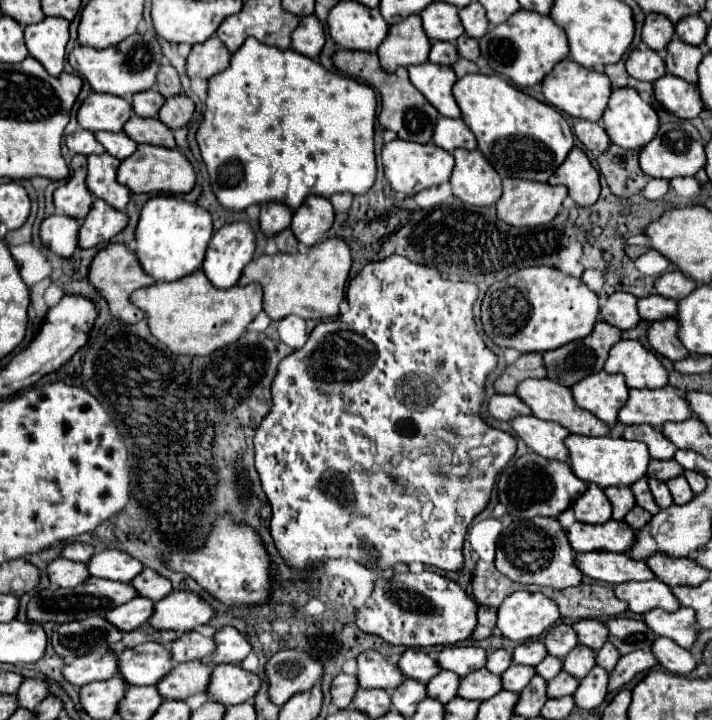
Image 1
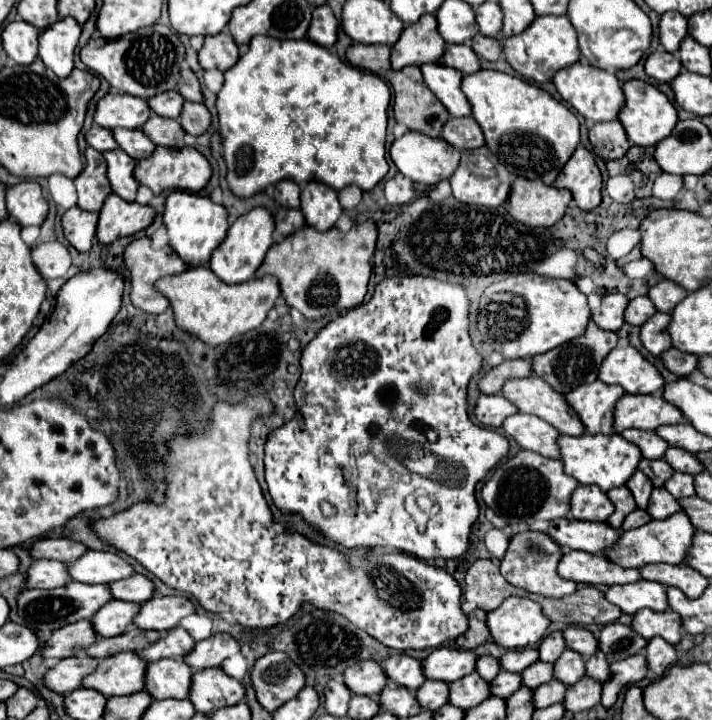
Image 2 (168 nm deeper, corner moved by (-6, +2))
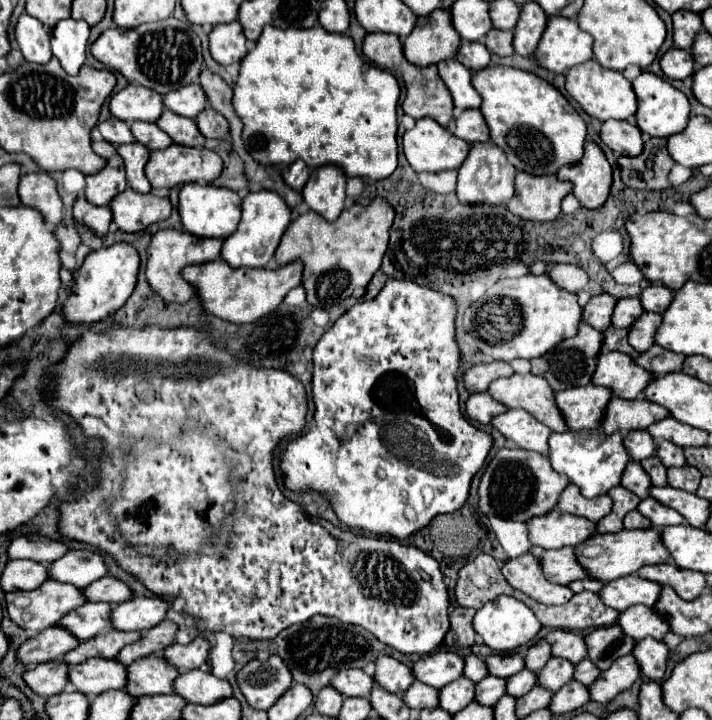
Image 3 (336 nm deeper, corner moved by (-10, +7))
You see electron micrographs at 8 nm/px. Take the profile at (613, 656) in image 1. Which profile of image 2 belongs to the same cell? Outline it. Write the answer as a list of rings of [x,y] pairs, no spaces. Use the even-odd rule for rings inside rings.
[[[600,649],[590,659],[586,659],[586,675],[594,677],[598,681],[608,681],[608,677],[610,677],[610,663],[604,657],[604,653],[600,653]]]

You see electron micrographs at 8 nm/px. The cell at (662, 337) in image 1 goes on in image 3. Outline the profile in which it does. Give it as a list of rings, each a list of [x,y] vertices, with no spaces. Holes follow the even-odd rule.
[[[642,312],[628,330],[628,344],[636,352],[646,352],[654,344],[654,334],[656,334],[660,322],[662,322],[660,314]]]

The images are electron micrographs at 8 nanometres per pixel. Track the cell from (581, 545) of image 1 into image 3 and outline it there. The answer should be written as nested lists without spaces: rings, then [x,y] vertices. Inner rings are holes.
[[[552,510],[544,516],[534,516],[526,520],[528,538],[534,548],[562,548],[576,546],[596,532],[596,524],[560,510]]]

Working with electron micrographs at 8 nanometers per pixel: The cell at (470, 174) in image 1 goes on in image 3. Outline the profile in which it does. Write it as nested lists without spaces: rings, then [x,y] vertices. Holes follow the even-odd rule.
[[[476,142],[470,148],[468,158],[458,168],[456,196],[462,204],[506,204],[514,194],[516,168],[508,162],[504,152],[492,142]]]

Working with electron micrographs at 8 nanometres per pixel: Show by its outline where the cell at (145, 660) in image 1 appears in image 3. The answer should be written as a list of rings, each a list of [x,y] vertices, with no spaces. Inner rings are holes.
[[[92,658],[82,664],[70,666],[68,680],[80,694],[92,698],[106,690],[124,690],[126,668],[116,660]]]

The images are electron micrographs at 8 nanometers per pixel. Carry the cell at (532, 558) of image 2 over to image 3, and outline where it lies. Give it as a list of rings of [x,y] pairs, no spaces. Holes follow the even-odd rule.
[[[524,554],[520,558],[504,562],[502,574],[512,588],[518,588],[520,592],[524,592],[526,596],[530,596],[540,604],[558,606],[558,604],[566,604],[572,598],[568,586],[548,584],[548,580],[542,576],[538,558],[532,554]]]

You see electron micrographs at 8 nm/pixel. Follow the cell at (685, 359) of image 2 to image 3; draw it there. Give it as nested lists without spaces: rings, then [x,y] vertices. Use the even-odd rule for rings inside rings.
[[[652,346],[648,348],[646,352],[642,352],[634,362],[648,370],[650,374],[668,374],[668,372],[678,372],[682,370],[682,362],[684,362],[686,356],[680,356],[680,354],[674,354],[674,352],[666,352],[664,348],[660,346]]]

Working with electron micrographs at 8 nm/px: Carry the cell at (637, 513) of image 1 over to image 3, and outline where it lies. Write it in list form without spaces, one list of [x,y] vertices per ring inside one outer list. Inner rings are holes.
[[[632,510],[626,518],[624,518],[624,528],[626,530],[646,530],[646,528],[652,528],[650,520],[640,516],[638,510]]]

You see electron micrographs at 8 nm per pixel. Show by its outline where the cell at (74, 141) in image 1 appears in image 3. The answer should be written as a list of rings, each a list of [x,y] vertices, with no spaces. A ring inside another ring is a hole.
[[[110,118],[110,120],[102,122],[102,124],[98,124],[98,130],[104,136],[104,140],[108,140],[114,146],[134,142],[130,126],[126,122],[122,122],[122,120],[116,120],[116,118]]]

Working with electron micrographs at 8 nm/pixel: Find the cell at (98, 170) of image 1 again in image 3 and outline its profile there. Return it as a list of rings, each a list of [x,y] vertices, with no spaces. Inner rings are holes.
[[[132,142],[118,146],[118,154],[124,158],[128,186],[136,192],[150,192],[150,182],[144,176],[144,166],[150,158],[150,150],[144,148],[140,142]]]

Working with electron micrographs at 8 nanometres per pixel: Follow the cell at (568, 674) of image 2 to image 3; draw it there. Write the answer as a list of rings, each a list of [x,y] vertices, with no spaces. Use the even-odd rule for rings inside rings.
[[[550,658],[546,662],[546,666],[538,672],[538,686],[556,692],[562,684],[572,680],[572,664],[568,660],[560,660],[560,658]]]

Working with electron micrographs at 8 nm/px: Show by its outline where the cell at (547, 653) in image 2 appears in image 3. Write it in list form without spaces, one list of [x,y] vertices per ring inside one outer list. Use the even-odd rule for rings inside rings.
[[[538,640],[534,646],[530,646],[526,650],[524,656],[524,668],[530,672],[540,672],[540,668],[544,668],[544,664],[550,658],[550,646],[546,644],[546,640]]]

